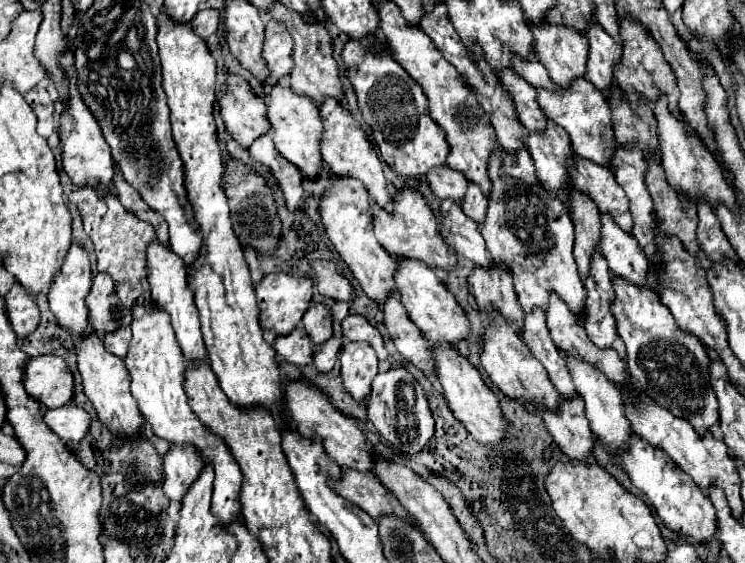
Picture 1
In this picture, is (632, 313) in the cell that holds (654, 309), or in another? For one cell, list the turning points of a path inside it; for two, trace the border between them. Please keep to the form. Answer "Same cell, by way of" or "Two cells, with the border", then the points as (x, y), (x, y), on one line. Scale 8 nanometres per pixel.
Same cell, by way of (660, 314), (650, 321)

